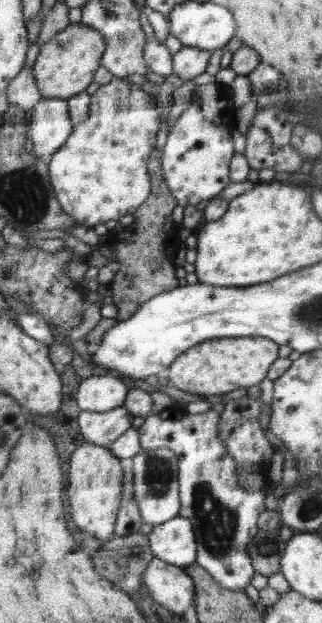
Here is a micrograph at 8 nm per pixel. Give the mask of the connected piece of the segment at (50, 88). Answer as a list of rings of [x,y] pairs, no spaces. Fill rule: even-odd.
[[[81,22],[69,24],[64,30],[57,32],[44,43],[44,46],[41,46],[40,53],[32,66],[41,96],[67,99],[86,90],[92,84],[92,74],[96,72],[105,49],[106,41],[102,33]]]

